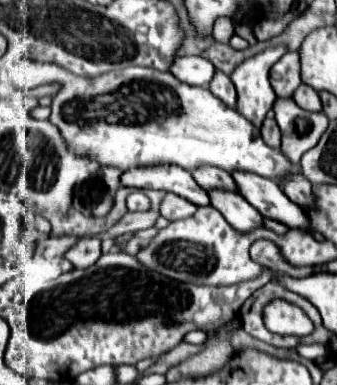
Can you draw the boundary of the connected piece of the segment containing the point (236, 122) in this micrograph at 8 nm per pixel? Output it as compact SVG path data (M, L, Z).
M128 67L86 79L62 71L54 75L54 81L58 81L60 89L56 95L52 95L50 123L60 129L66 145L78 157L86 155L100 167L118 167L120 171L128 171L132 167L178 165L192 173L198 167L210 165L228 173L256 173L278 183L300 173L298 165L294 165L280 147L274 149L264 143L260 129L256 129L244 115L240 115L236 109L230 109L228 105L222 105L222 101L218 101L218 97L214 97L206 87L190 87L178 81L172 73L162 73L148 67Z

